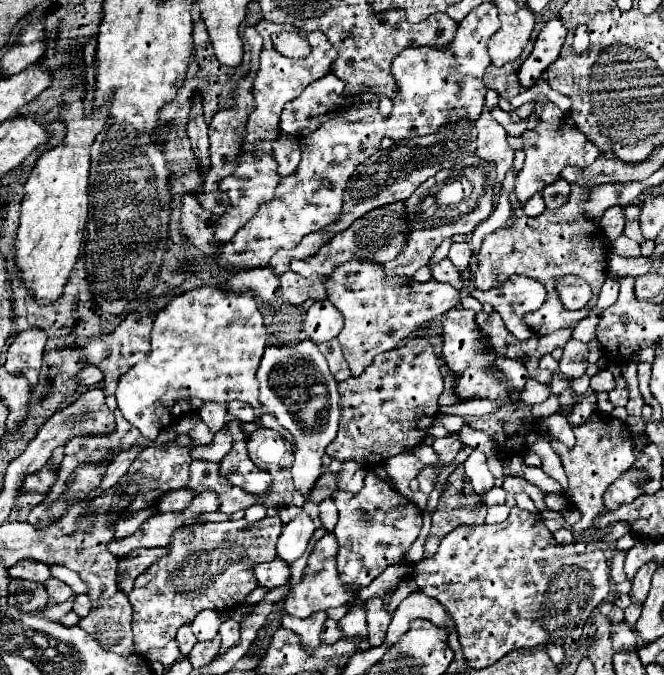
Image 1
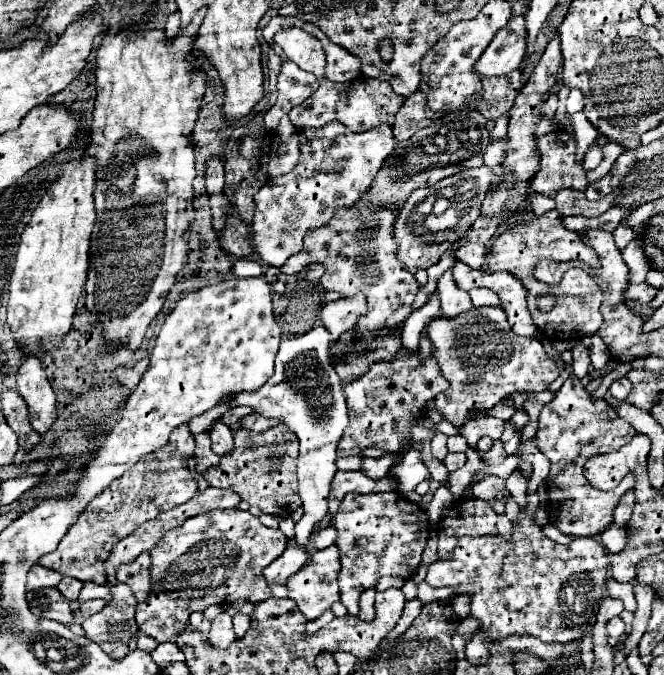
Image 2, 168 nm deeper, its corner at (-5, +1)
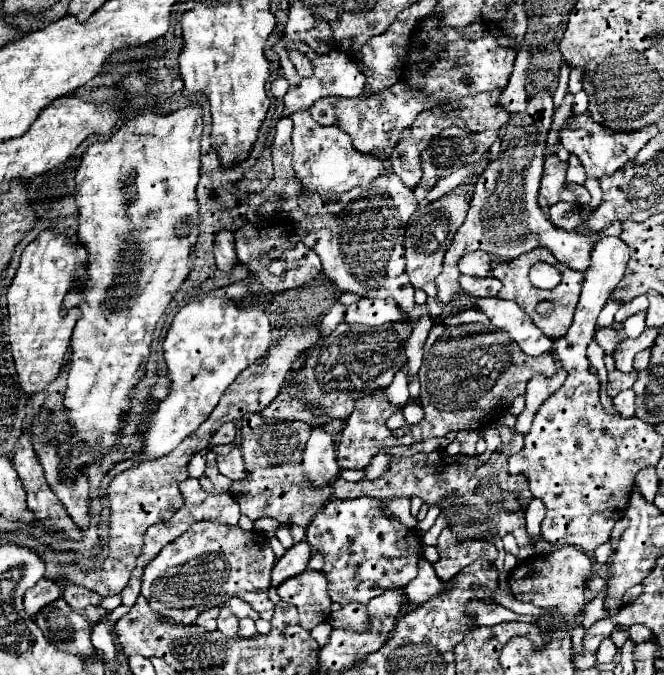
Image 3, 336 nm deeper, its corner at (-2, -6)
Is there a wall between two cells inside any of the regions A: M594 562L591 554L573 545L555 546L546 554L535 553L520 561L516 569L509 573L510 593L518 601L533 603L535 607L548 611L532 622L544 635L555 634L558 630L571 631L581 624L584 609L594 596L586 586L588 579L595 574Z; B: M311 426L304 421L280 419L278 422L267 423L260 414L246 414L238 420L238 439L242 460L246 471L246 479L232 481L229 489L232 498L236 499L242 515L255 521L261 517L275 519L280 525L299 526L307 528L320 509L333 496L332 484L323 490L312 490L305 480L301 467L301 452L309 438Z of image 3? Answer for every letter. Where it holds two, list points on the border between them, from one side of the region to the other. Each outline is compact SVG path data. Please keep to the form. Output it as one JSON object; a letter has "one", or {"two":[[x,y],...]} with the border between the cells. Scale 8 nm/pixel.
{"A":"one","B":"one"}

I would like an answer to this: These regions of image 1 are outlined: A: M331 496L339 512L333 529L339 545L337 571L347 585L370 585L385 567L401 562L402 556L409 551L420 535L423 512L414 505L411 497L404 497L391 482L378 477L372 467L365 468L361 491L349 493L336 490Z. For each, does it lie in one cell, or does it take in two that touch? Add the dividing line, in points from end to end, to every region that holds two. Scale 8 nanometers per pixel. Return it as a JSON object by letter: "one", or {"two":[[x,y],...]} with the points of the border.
{"A":"one"}

